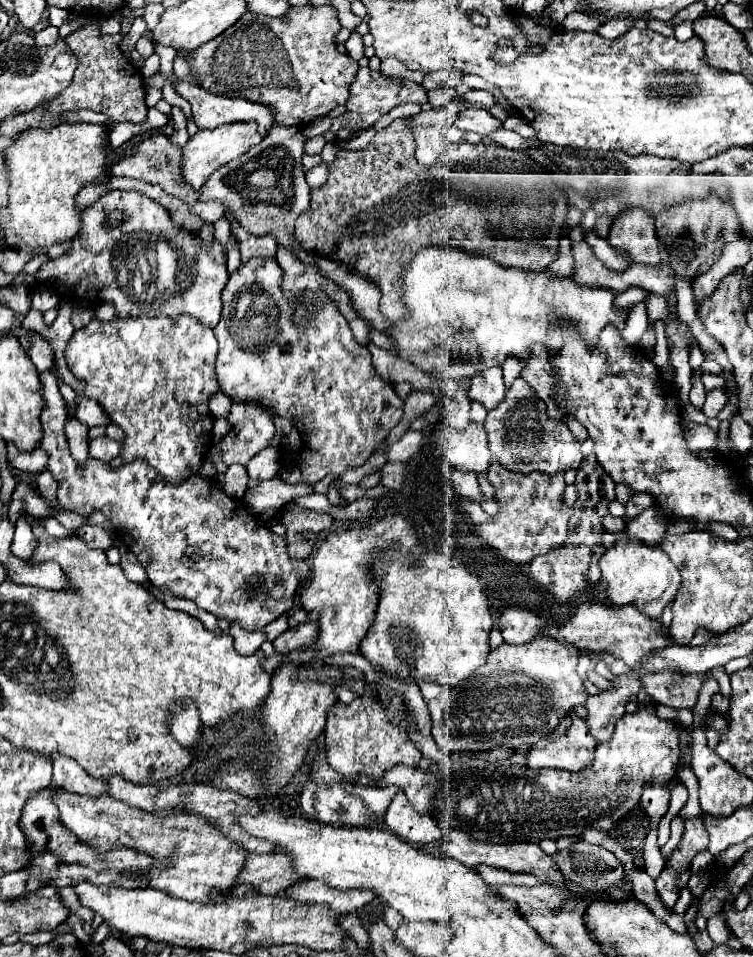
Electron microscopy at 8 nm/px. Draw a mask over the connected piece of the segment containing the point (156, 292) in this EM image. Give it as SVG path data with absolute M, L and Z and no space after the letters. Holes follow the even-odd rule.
M123 190L107 192L93 206L83 208L81 216L83 216L83 228L79 236L73 238L71 250L55 260L45 262L37 272L37 280L59 284L67 290L73 290L79 296L89 296L99 302L111 302L119 318L165 314L167 318L177 320L179 316L191 316L191 318L197 318L197 322L201 322L203 326L209 326L209 328L217 326L219 316L221 316L221 290L225 288L225 282L229 280L227 252L217 240L211 242L211 248L201 246L201 240L195 232L189 232L177 226L161 204L133 190L131 192L123 192ZM115 208L119 208L125 214L125 220L121 226L111 230L105 224L105 216L113 212ZM161 246L163 248L167 246L165 250L169 252L163 258L163 264L167 266L161 266L161 256L159 256Z

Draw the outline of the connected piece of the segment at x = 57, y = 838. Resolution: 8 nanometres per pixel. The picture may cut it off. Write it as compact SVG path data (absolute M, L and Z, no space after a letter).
M49 788L41 790L37 794L33 794L29 798L29 802L25 802L21 818L19 818L19 826L25 834L25 840L29 842L29 850L33 850L33 854L29 854L29 860L37 858L39 854L55 854L63 864L81 864L93 870L145 870L153 864L153 858L149 858L147 854L141 854L137 850L129 850L129 848L117 848L117 850L109 850L109 854L97 854L95 850L89 850L89 846L85 846L85 842L77 842L77 838L73 838L73 834L69 834L69 830L65 830L65 826L61 826L61 818L57 818L57 806L53 806L53 798L49 798Z

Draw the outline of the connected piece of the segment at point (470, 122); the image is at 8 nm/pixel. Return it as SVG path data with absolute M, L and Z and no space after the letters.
M469 106L467 110L461 112L459 120L455 122L457 128L461 130L471 130L471 132L477 132L481 136L489 136L493 132L497 132L499 128L503 128L503 122L497 120L495 116L491 116L491 112L487 108L475 108L475 106Z

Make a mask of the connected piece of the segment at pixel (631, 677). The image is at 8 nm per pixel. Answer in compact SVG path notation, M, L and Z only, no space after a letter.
M639 672L617 676L611 680L613 688L605 690L597 696L587 698L587 726L591 726L591 734L601 742L609 740L615 730L615 722L625 714L625 704L635 696L643 686L639 682Z

